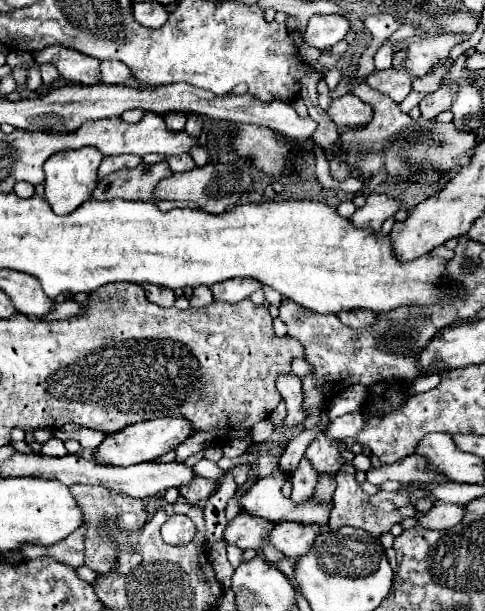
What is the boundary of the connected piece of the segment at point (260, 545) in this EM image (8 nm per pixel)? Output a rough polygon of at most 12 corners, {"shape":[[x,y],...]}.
{"shape":[[240,512],[224,538],[242,550],[264,552],[268,562],[285,555],[268,544],[272,522]]}

